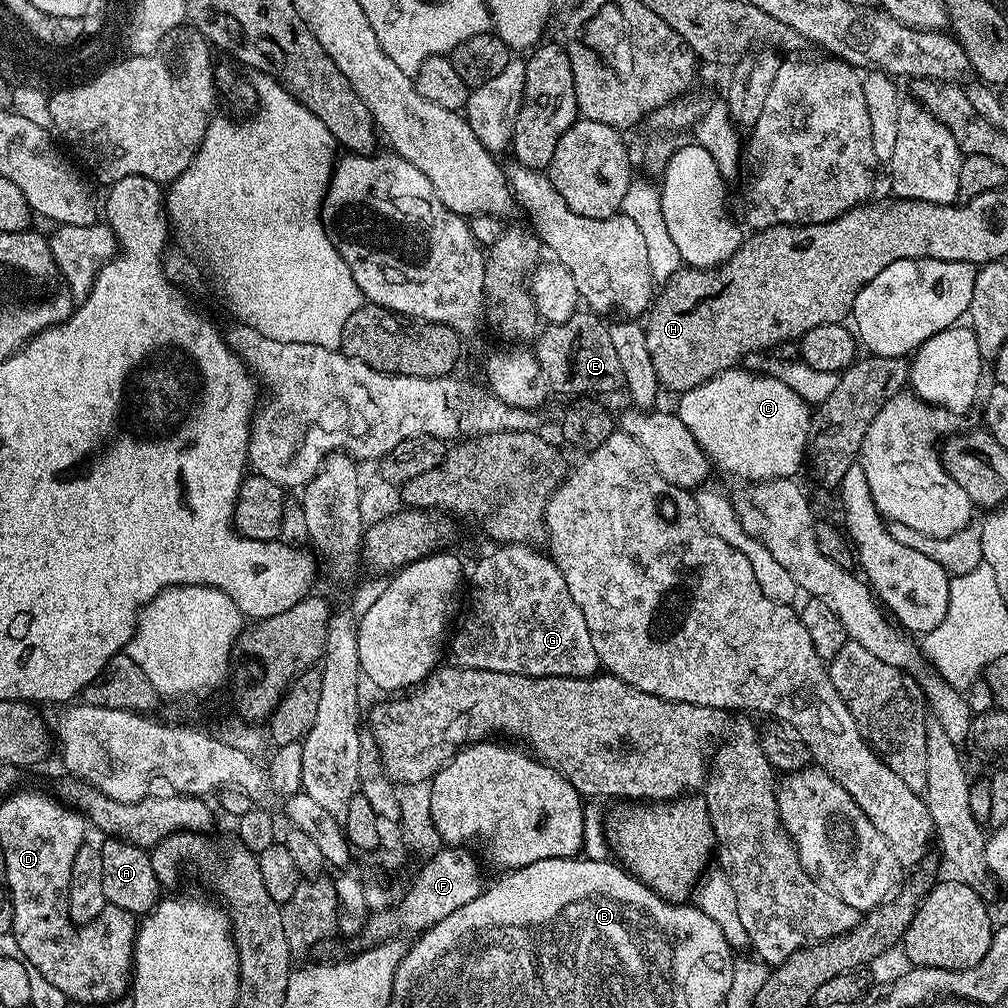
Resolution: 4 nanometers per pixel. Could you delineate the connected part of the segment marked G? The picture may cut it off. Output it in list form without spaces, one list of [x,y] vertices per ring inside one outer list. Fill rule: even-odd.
[[[509,544],[509,545],[501,545],[498,547],[495,547],[494,550],[490,554],[482,557],[478,564],[475,566],[472,576],[470,578],[470,584],[466,586],[466,592],[468,588],[468,594],[466,596],[466,602],[462,608],[462,612],[460,614],[460,618],[458,620],[458,624],[453,627],[452,630],[452,635],[454,634],[453,638],[451,635],[451,638],[449,639],[448,642],[448,651],[450,650],[450,660],[449,663],[455,667],[455,668],[462,668],[462,669],[482,669],[482,670],[494,670],[495,673],[522,673],[523,676],[532,676],[532,677],[591,677],[595,675],[598,671],[599,668],[601,667],[601,663],[599,658],[597,657],[597,654],[594,651],[594,646],[593,643],[590,639],[590,632],[588,631],[586,627],[586,620],[584,619],[582,615],[582,610],[578,609],[577,604],[574,602],[573,598],[570,597],[570,590],[569,587],[566,586],[566,582],[564,577],[561,574],[561,571],[558,570],[557,564],[552,561],[551,557],[547,554],[541,551],[540,553],[539,549],[530,547],[527,544]]]

